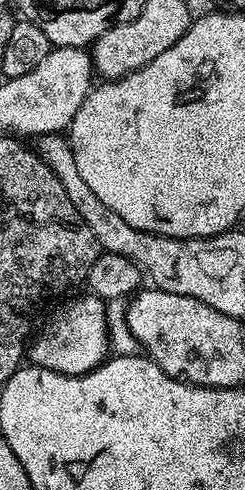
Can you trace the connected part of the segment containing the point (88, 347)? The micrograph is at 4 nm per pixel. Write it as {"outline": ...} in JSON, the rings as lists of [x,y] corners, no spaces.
{"outline":[[[83,295],[64,305],[48,321],[48,326],[35,334],[26,357],[40,369],[58,371],[62,375],[82,375],[104,364],[110,353],[106,303],[101,297]]]}

